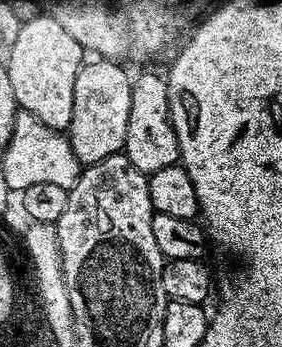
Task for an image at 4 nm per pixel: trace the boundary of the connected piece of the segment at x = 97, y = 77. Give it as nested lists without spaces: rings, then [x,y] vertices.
[[[89,59],[75,79],[75,111],[67,136],[82,166],[94,165],[122,152],[127,139],[127,119],[131,115],[133,81],[113,59]]]

